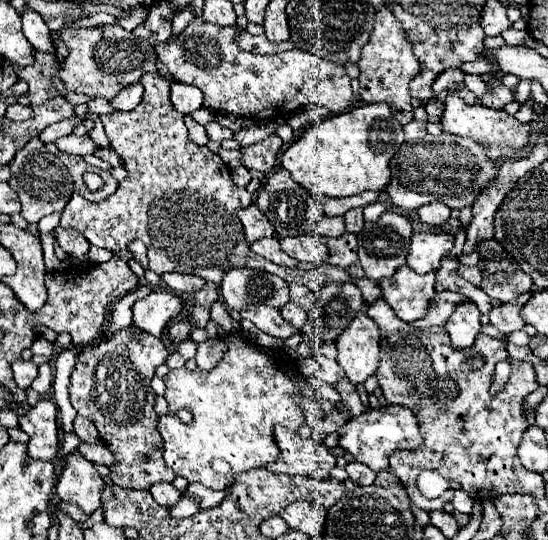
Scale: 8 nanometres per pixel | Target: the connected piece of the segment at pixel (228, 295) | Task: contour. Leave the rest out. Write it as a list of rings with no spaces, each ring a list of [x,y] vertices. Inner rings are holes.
[[[233,268],[223,276],[221,300],[229,310],[241,310],[247,304],[283,308],[289,302],[289,286],[285,280],[269,272]]]

